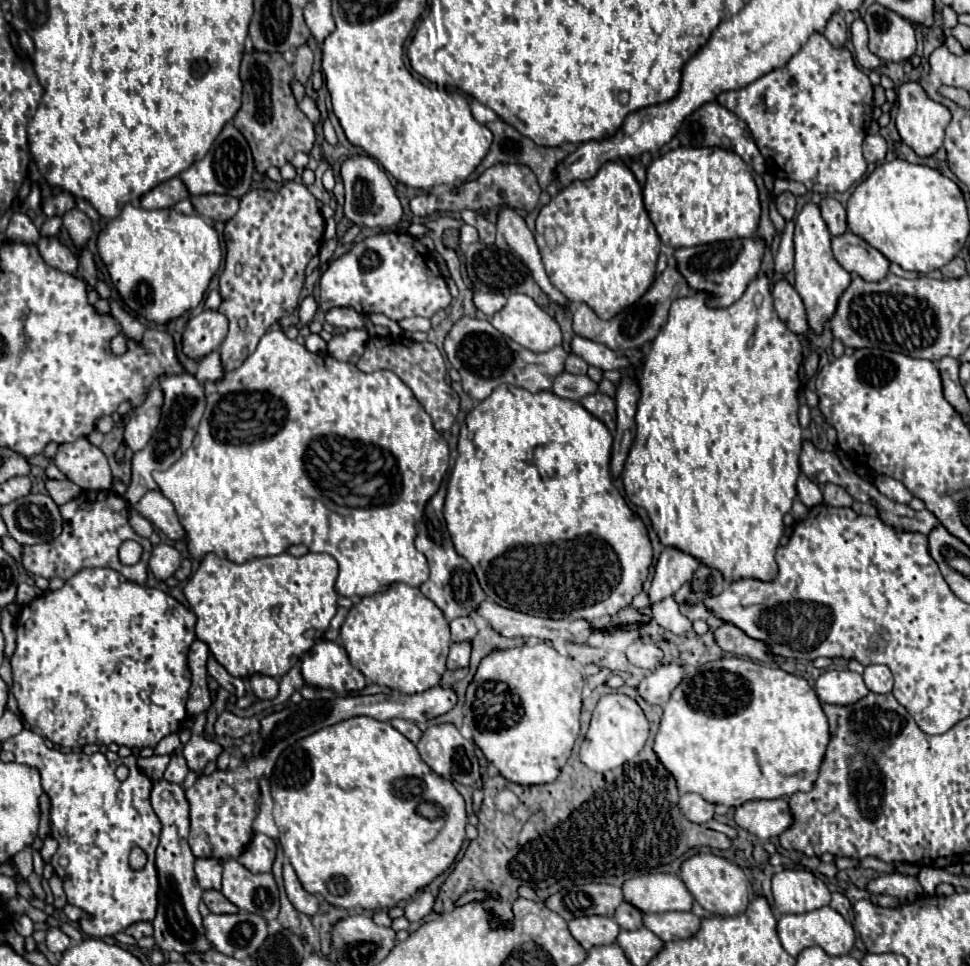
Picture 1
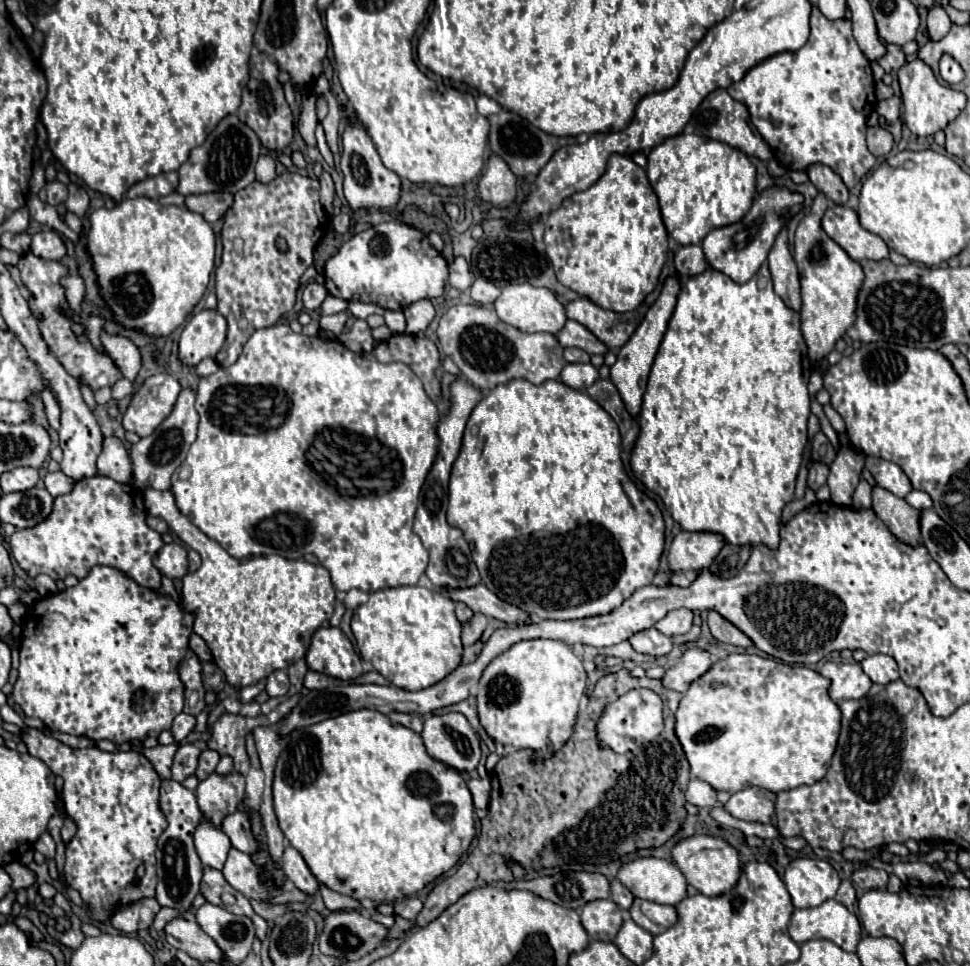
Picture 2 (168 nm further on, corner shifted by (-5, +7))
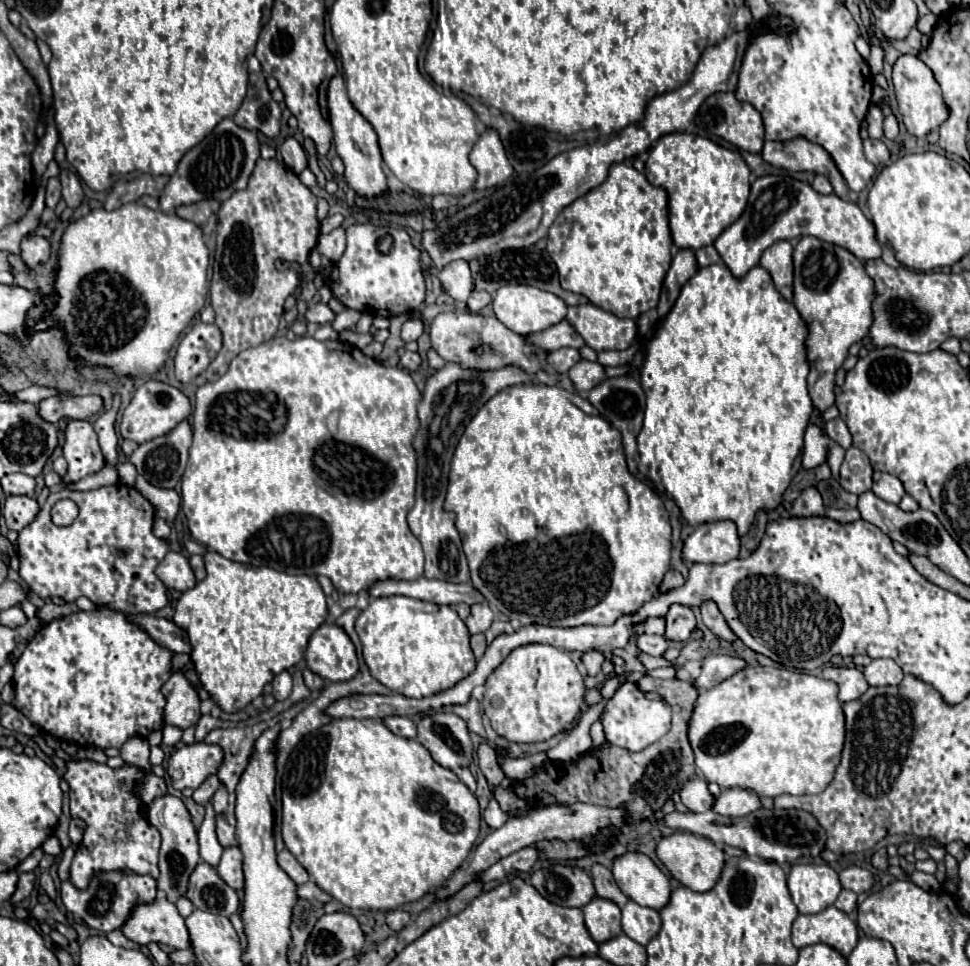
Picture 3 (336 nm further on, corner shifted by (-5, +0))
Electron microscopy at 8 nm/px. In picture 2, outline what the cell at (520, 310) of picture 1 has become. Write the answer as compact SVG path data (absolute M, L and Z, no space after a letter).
M509 284L503 288L503 292L499 294L499 298L493 302L493 308L497 312L497 316L509 324L519 328L521 332L549 332L549 334L557 334L565 322L565 308L563 304L555 298L555 294L547 288L537 288L531 284Z

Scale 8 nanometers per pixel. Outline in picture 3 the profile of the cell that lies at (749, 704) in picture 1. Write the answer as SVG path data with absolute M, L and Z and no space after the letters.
M761 665L743 667L717 687L701 691L689 721L689 743L695 755L695 765L705 781L717 783L721 789L751 789L759 797L821 793L831 783L835 767L841 761L843 741L845 715L833 681Z

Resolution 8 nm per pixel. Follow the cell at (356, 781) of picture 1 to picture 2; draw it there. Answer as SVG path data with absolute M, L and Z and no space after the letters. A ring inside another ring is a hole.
M353 710L353 712L347 712L347 714L341 714L341 716L329 718L329 720L317 722L317 724L313 724L313 726L307 726L307 728L295 730L295 732L291 734L291 738L289 738L289 744L285 746L285 750L281 752L281 756L279 756L279 760L277 760L275 780L273 780L273 798L275 798L275 814L277 814L277 820L279 820L279 828L283 830L285 838L289 840L289 844L291 844L293 848L297 848L297 852L301 852L301 856L305 856L305 862L309 864L309 870L317 876L317 880L319 880L321 884L325 884L327 888L339 892L339 894L351 896L351 898L355 898L355 900L365 900L365 898L369 898L369 900L373 900L375 904L403 900L403 898L413 896L413 894L417 894L419 890L423 890L429 882L433 882L435 878L439 878L443 872L447 872L449 868L453 868L453 866L457 864L461 852L465 852L465 850L469 848L469 844L471 844L471 840L473 840L473 836L475 836L475 808L473 808L473 798L471 798L471 792L469 792L469 788L467 788L467 782L461 778L461 774L459 774L455 768L449 768L449 766L445 766L445 764L433 760L433 758L425 752L425 746L423 746L423 740L421 740L419 734L415 734L415 732L409 730L409 728L401 728L401 726L393 724L385 714L381 714L381 712L373 712L373 710ZM449 834L455 834L455 836L461 840L461 852L459 852L459 854L447 854L447 852L445 852L445 838L447 838Z

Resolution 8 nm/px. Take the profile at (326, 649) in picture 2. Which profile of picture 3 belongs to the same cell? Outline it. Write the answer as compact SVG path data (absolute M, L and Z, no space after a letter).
M323 623L311 635L305 661L307 667L325 681L349 681L359 671L349 635L341 627L329 623Z

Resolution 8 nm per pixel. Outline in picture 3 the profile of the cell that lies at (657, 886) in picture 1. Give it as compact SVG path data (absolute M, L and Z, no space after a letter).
M625 853L615 859L611 871L619 889L631 901L657 911L669 903L669 895L673 893L671 879L647 855Z

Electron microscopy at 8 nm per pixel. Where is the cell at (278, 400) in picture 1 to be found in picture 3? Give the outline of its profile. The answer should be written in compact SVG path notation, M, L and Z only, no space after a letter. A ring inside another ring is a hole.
M273 337L257 347L249 347L245 351L241 351L229 365L229 371L217 379L215 383L205 383L197 389L197 399L195 399L195 411L193 411L193 447L191 447L191 453L189 453L189 463L187 463L187 469L181 477L181 509L187 517L187 527L193 535L195 541L199 541L201 545L217 551L219 555L223 555L225 559L229 561L237 561L237 563L245 563L245 565L253 565L253 567L271 567L271 569L277 569L277 571L283 571L283 573L291 573L291 575L325 575L333 581L333 587L339 591L339 595L347 595L347 593L359 593L359 591L365 591L369 589L373 583L377 581L387 581L387 579L399 579L399 581L415 581L419 577L423 577L423 549L421 549L421 543L419 539L409 531L409 525L405 521L409 509L413 507L415 503L415 481L417 481L417 453L413 451L413 435L417 435L417 403L421 401L421 393L415 385L415 381L411 379L411 375L403 369L397 369L397 367L385 367L381 365L379 361L367 357L365 353L361 353L357 347L349 345L349 343L341 343L341 341L317 341L313 337L295 337L293 341L289 341L287 337ZM333 411L339 413L337 421L333 423ZM361 469L369 469L369 471L361 471Z

